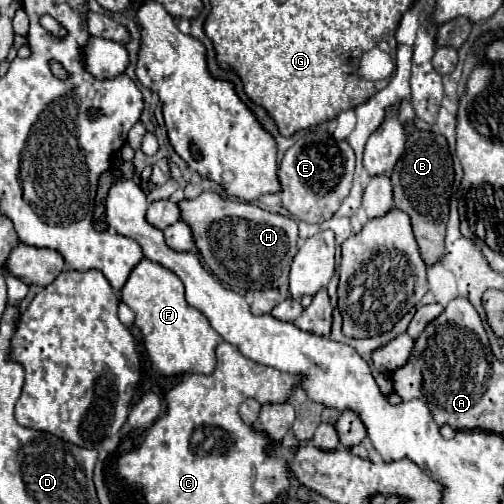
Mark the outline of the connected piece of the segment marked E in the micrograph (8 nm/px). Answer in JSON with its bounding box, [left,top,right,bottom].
[278,131,354,223]

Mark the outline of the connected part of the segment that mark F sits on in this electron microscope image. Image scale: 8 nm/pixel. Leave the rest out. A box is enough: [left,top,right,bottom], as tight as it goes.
[120,257,222,375]

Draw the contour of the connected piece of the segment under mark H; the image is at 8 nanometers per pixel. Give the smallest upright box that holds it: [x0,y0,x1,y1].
[178,191,298,291]

